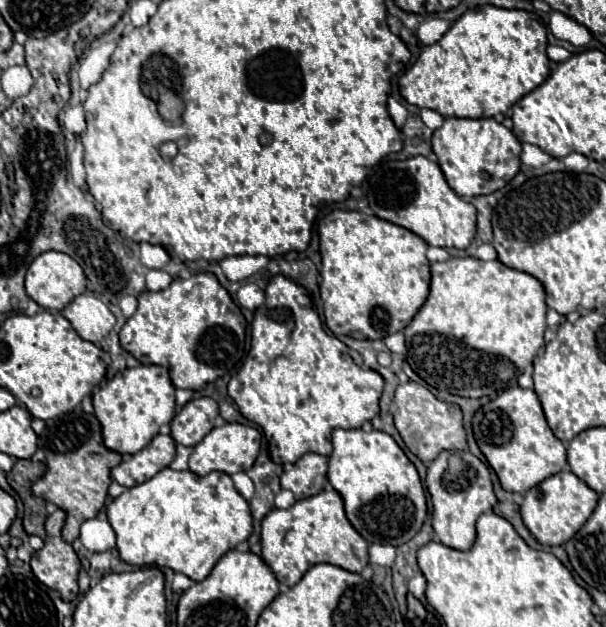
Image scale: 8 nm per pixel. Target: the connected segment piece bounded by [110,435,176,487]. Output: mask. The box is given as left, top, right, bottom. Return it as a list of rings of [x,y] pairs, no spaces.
[[[156,435],[142,451],[134,453],[128,461],[116,465],[110,475],[124,487],[134,487],[148,481],[154,473],[166,469],[176,453],[176,443],[170,435]]]

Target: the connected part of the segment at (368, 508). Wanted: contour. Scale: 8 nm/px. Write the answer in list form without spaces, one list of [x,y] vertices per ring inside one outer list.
[[[336,429],[334,451],[328,457],[328,481],[342,495],[344,511],[352,527],[368,543],[400,547],[408,543],[426,519],[426,495],[416,467],[384,431]]]

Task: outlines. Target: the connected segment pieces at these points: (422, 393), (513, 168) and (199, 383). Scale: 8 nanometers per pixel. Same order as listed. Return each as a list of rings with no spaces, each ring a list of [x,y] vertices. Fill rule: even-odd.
[[[408,381],[404,385],[398,385],[394,393],[394,405],[398,411],[394,413],[394,425],[404,439],[406,447],[420,459],[424,465],[430,465],[440,451],[464,451],[468,449],[466,443],[466,431],[462,425],[462,411],[456,405],[448,405],[444,401],[438,401],[426,387]]]
[[[444,119],[444,125],[432,135],[432,151],[438,157],[446,183],[460,197],[494,193],[520,171],[520,141],[496,119]]]
[[[196,273],[196,275],[192,275],[192,277],[188,277],[188,279],[174,279],[172,283],[170,283],[170,287],[168,289],[164,289],[164,291],[158,291],[158,293],[152,293],[152,291],[144,291],[140,297],[138,297],[138,309],[136,309],[136,313],[124,323],[124,327],[122,327],[122,331],[120,331],[120,345],[130,353],[130,355],[134,355],[140,363],[144,363],[144,365],[162,365],[162,367],[166,367],[168,371],[170,371],[170,379],[172,379],[172,383],[174,383],[174,387],[178,387],[178,389],[194,389],[194,391],[200,391],[202,387],[206,387],[208,383],[214,383],[218,377],[222,377],[224,373],[228,373],[228,371],[234,371],[240,363],[242,363],[242,359],[244,359],[244,339],[246,339],[246,321],[244,321],[244,315],[240,313],[240,309],[234,305],[234,301],[230,299],[230,295],[228,295],[228,291],[218,283],[218,279],[212,275],[212,273]]]

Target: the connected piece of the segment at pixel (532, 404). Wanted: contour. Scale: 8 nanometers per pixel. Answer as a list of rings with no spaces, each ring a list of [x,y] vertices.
[[[506,389],[494,401],[474,413],[472,429],[480,451],[488,459],[490,467],[496,471],[504,491],[524,493],[530,487],[538,485],[542,479],[562,471],[562,467],[566,465],[566,449],[546,425],[534,389]]]

